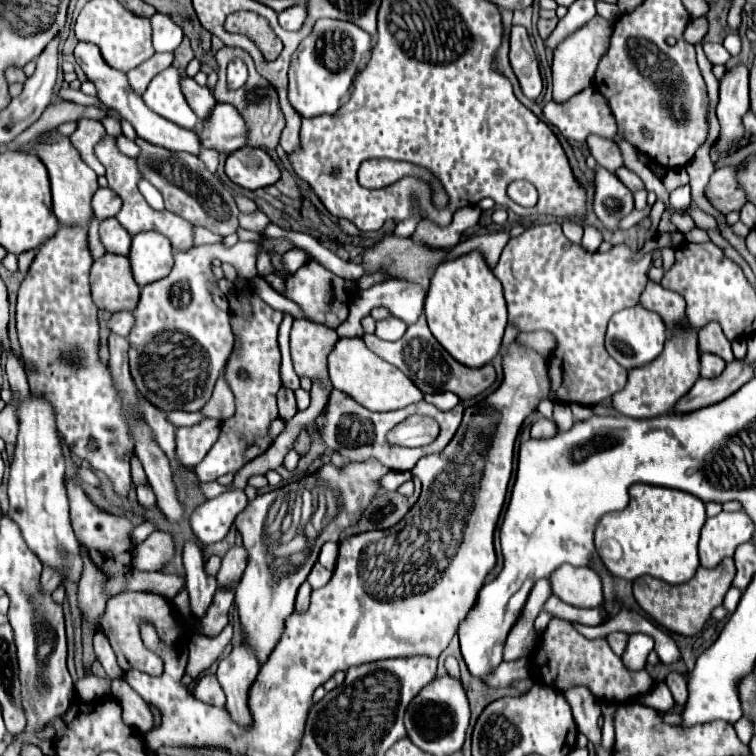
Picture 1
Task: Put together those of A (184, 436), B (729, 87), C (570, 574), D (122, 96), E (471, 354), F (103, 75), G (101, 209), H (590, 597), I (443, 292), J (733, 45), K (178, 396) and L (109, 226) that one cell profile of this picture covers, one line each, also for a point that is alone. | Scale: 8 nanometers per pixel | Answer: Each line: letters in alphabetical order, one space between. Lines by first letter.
A
B
C H
D F
E I
G
J
K
L

